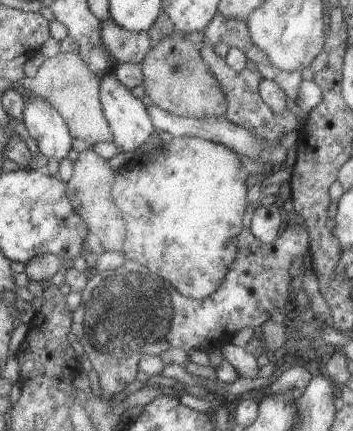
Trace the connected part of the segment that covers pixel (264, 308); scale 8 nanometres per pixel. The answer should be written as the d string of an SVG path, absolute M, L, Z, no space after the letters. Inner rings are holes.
M293 215L295 224L282 231L270 243L258 241L249 229L242 228L237 237L236 257L228 267L219 286L210 296L201 300L185 298L180 295L168 282L159 275L153 274L139 263L126 260L119 268L89 272L81 300L76 309L71 312L71 332L82 345L87 358L99 377L99 386L103 395L116 396L130 383L139 370L139 359L148 354L158 356L170 348L187 352L191 349L204 350L209 353L216 347L228 342L232 335L243 327L259 329L260 325L269 319L272 309L284 310L286 300L292 298L290 279L288 274L290 261L293 257L302 257L309 249L309 233L302 216Z

